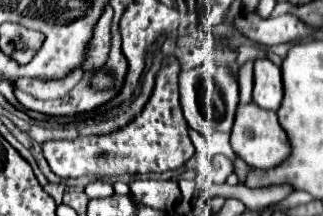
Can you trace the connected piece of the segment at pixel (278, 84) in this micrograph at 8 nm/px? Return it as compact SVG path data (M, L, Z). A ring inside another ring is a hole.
M257 59L255 61L255 87L253 87L253 101L263 107L277 111L283 101L283 81L281 69L271 59Z

